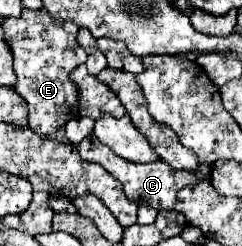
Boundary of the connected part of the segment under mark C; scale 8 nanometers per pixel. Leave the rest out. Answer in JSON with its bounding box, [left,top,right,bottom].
[78,136,210,210]

